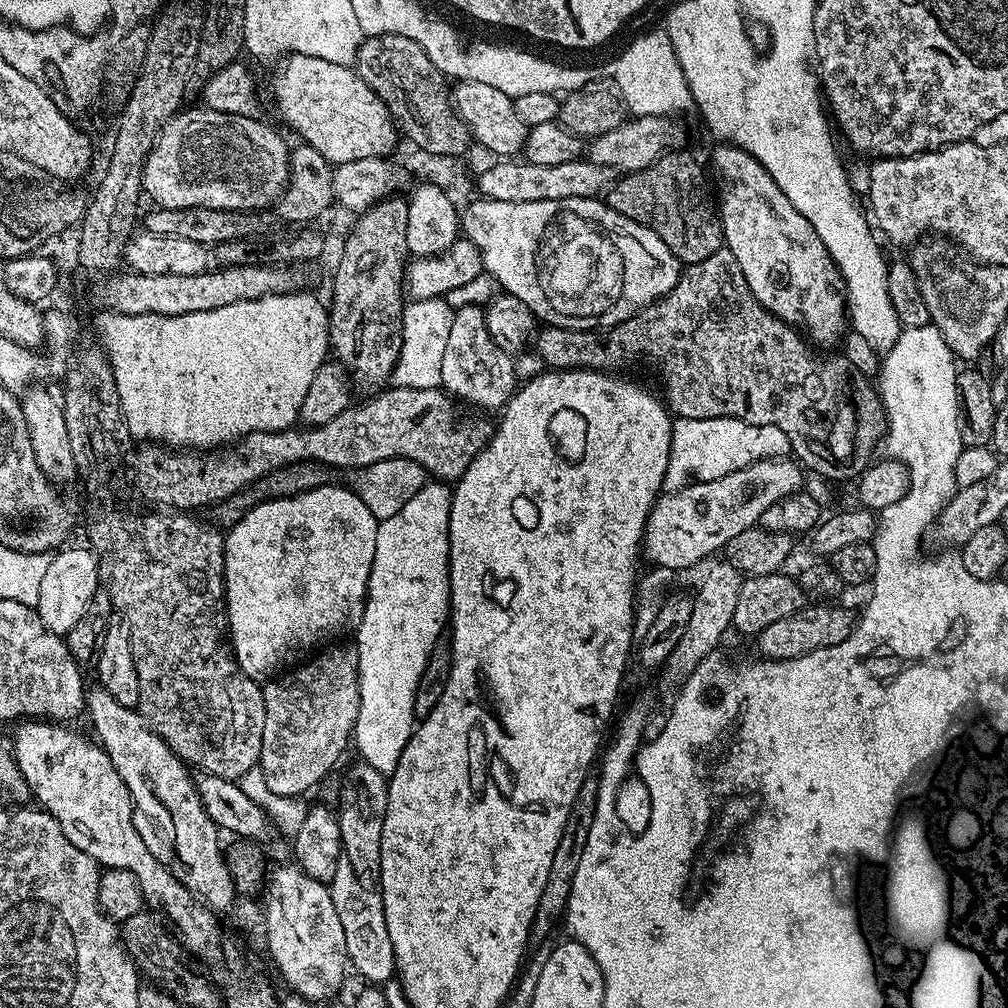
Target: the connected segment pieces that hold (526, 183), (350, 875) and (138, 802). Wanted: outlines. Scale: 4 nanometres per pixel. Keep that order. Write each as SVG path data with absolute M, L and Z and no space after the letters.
M577 158L554 166L541 166L519 160L498 160L476 180L476 188L485 199L500 202L560 201L562 198L597 197L611 183L613 171Z
M344 855L338 858L338 870L334 870L332 883L328 885L328 892L334 898L334 910L338 910L338 919L342 922L342 934L346 934L346 950L348 951L348 964L356 967L360 976L365 976L365 981L376 986L384 986L388 979L397 975L396 955L394 946L390 942L390 930L386 930L386 914L384 903L376 888L367 888L358 882L358 874L354 874L354 866L350 866L350 858Z
M95 687L87 693L85 697L86 714L90 716L94 732L98 738L97 743L104 750L104 755L110 758L112 771L116 772L120 778L121 785L127 789L130 801L130 819L134 822L136 836L142 838L145 851L148 852L152 858L156 854L175 854L175 844L173 842L172 834L173 828L170 822L170 812L162 802L158 801L158 796L154 794L153 787L150 786L149 779L147 778L147 771L143 758L147 753L142 747L144 738L152 731L147 725L147 721L143 715L133 708L121 706L116 708L117 699L112 694L102 687Z

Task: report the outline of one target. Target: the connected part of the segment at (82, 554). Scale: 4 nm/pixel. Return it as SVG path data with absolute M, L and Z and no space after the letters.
M87 547L67 548L57 551L49 559L46 574L42 574L42 590L38 590L38 602L34 606L45 627L59 634L67 634L83 616L88 615L91 599L102 584L95 551Z

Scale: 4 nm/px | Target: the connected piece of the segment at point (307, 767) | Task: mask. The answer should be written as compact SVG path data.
M344 646L321 651L295 670L263 685L266 722L259 765L265 772L266 783L278 795L303 797L339 762L344 747L347 744L349 747L352 727L360 709L360 679L356 675L355 655L340 647Z

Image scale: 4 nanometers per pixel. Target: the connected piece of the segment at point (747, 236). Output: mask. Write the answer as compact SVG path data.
M727 142L717 143L712 152L712 164L720 171L720 196L718 192L718 215L724 227L724 244L738 258L738 266L742 266L742 274L754 294L754 298L763 308L774 316L780 317L785 324L797 329L808 327L808 332L816 340L824 340L832 336L843 324L846 324L846 300L836 293L838 272L828 259L822 242L814 234L814 230L798 210L778 190L778 182L770 178L770 174L744 148Z

